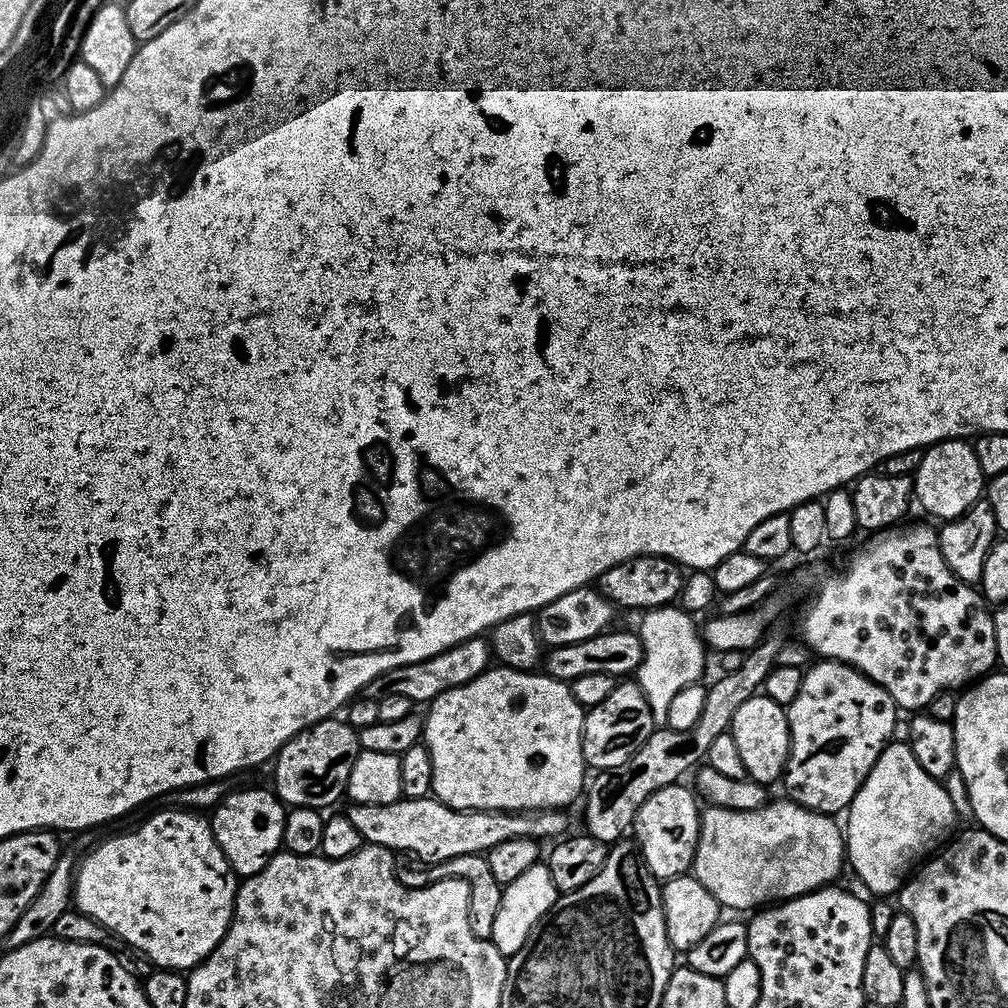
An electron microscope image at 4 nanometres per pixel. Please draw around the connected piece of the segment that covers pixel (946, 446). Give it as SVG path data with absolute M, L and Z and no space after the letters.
M967 439L939 440L924 449L924 457L914 473L914 500L940 522L961 516L971 504L981 499L986 488L986 468Z

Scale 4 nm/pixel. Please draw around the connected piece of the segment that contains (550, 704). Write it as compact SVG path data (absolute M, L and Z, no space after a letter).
M492 666L472 681L448 688L427 705L422 743L430 754L431 795L435 799L457 810L483 810L488 804L488 790L504 786L504 780L500 778L512 778L514 784L514 780L522 780L522 768L528 768L532 758L548 758L548 754L556 754L556 774L572 774L570 782L586 778L582 754L585 709L581 708L565 681L555 680L547 674L536 674L532 670Z

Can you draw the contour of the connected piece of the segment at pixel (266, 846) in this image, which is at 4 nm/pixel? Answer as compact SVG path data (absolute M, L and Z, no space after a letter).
M240 788L237 792L229 791L224 799L216 805L210 816L212 833L222 850L222 854L227 858L228 864L237 877L247 878L257 876L270 858L281 851L284 843L284 817L286 815L286 805L276 797L275 791L269 788Z

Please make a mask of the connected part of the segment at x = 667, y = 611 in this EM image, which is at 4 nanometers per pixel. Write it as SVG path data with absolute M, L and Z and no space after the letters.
M679 606L650 608L643 613L638 627L638 635L642 642L642 662L634 673L634 679L640 685L642 694L646 694L646 702L650 702L650 710L654 714L657 726L668 723L670 702L678 690L689 688L697 683L704 672L704 652L706 645L702 639L701 629L691 615Z

